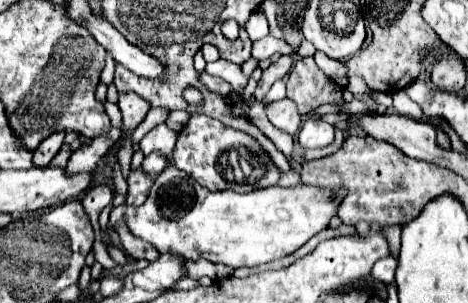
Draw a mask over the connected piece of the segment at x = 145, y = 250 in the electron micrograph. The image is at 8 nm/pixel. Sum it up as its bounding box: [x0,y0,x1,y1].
[116,223,160,263]

